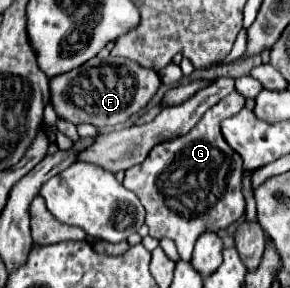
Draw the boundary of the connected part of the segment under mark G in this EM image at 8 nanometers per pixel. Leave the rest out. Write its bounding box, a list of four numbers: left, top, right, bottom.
[123,91,245,261]

